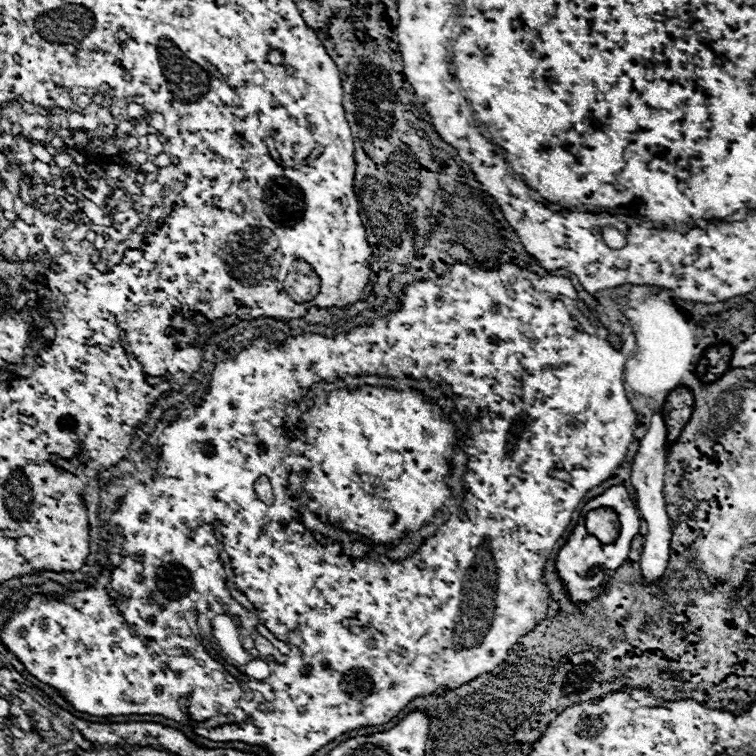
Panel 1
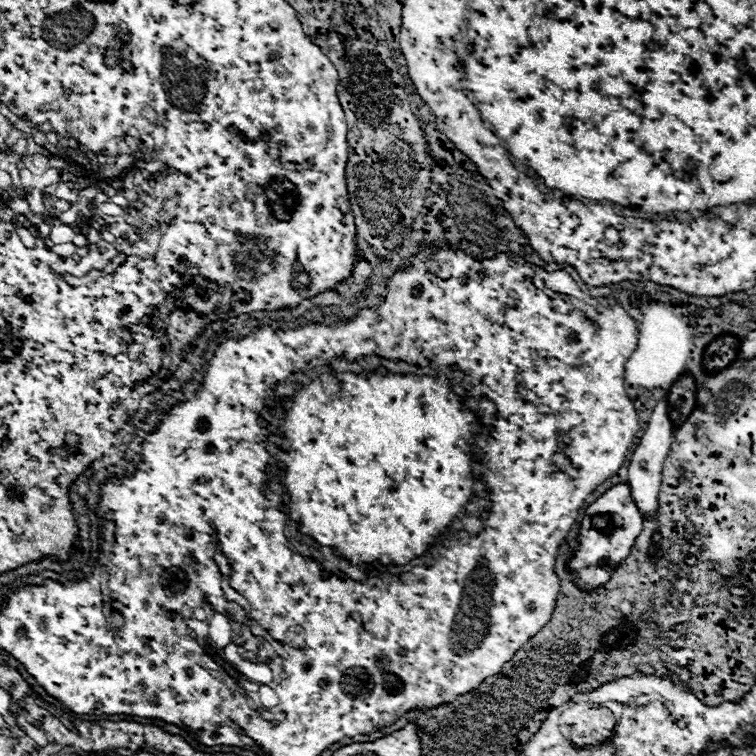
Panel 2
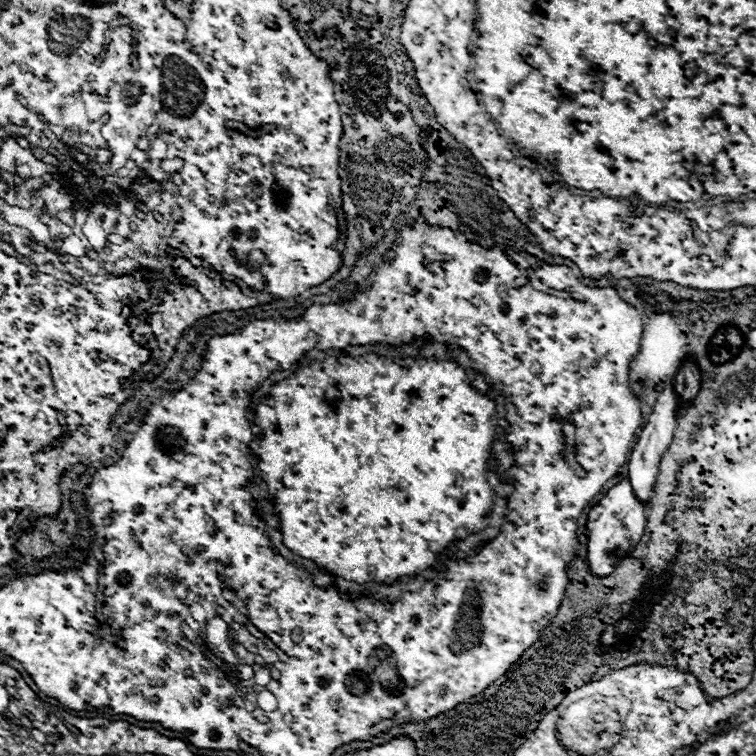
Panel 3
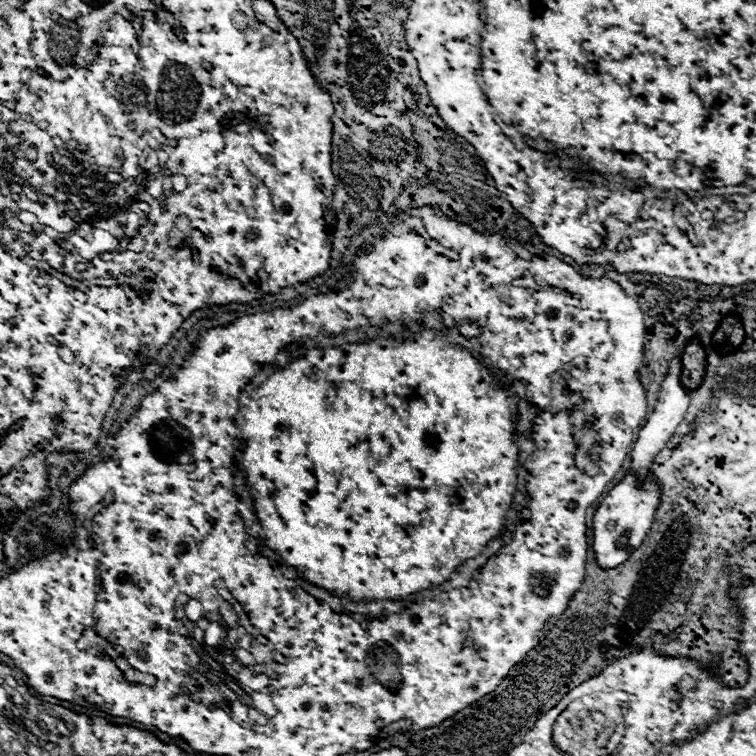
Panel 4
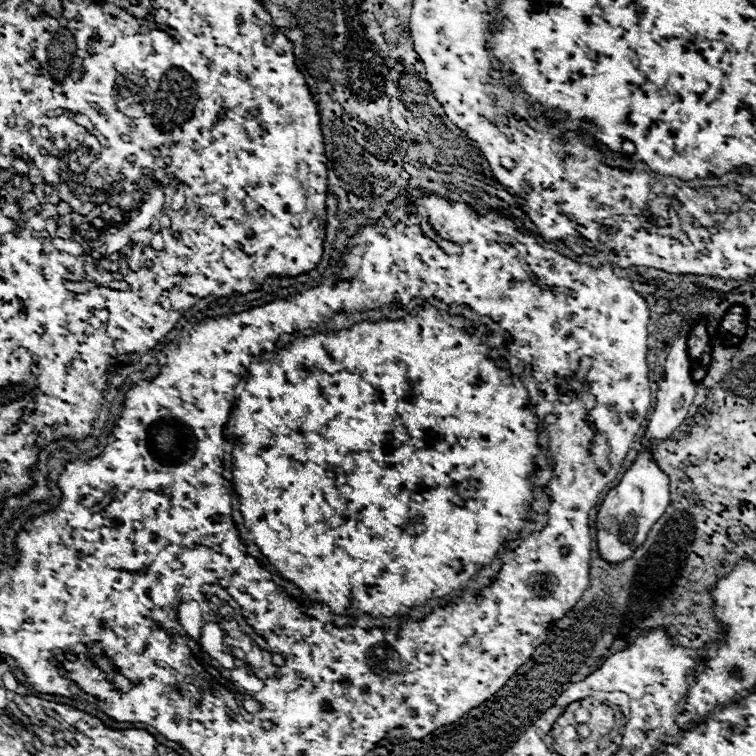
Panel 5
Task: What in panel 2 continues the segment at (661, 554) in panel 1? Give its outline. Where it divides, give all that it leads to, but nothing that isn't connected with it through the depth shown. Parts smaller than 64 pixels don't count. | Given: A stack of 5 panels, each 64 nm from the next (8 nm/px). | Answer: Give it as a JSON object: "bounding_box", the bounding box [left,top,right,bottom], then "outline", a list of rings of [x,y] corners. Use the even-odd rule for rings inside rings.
{"bounding_box":[628,396,674,516],"outline":[[[664,396],[652,416],[650,416],[650,422],[648,422],[648,428],[644,432],[644,436],[640,438],[632,458],[630,458],[630,466],[628,466],[628,484],[632,488],[632,498],[634,502],[638,504],[640,512],[646,514],[646,516],[652,516],[658,508],[658,490],[660,490],[660,478],[662,478],[662,464],[664,464],[664,458],[668,456],[668,450],[670,450],[670,444],[672,444],[672,432],[674,432],[674,426],[670,422],[670,416],[668,416],[668,398]]]}

